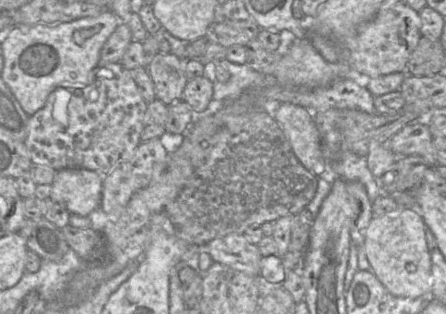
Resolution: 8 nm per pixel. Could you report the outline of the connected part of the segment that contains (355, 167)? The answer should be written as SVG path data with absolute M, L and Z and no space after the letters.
M349 150L340 152L338 159L333 163L327 162L327 169L320 177L332 186L336 178L345 181L357 181L365 186L369 201L374 202L380 195L375 177L367 165L367 157L358 156Z

